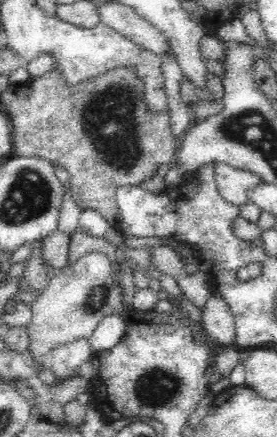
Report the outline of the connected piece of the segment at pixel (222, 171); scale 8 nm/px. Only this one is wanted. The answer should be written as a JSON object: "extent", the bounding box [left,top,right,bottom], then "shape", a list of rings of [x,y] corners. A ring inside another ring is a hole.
{"extent":[213,163,261,207],"shape":[[[213,163],[213,167],[215,167],[213,177],[219,197],[235,207],[247,203],[247,189],[261,183],[261,179],[255,173],[239,171],[235,167],[229,167],[227,163]]]}

